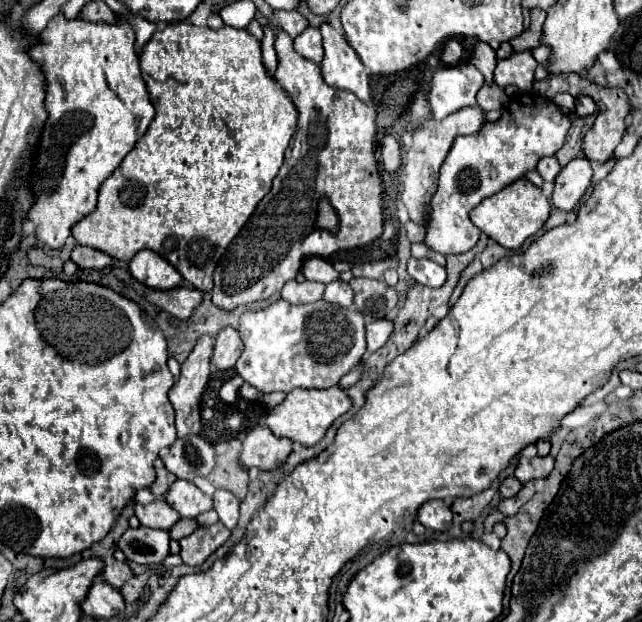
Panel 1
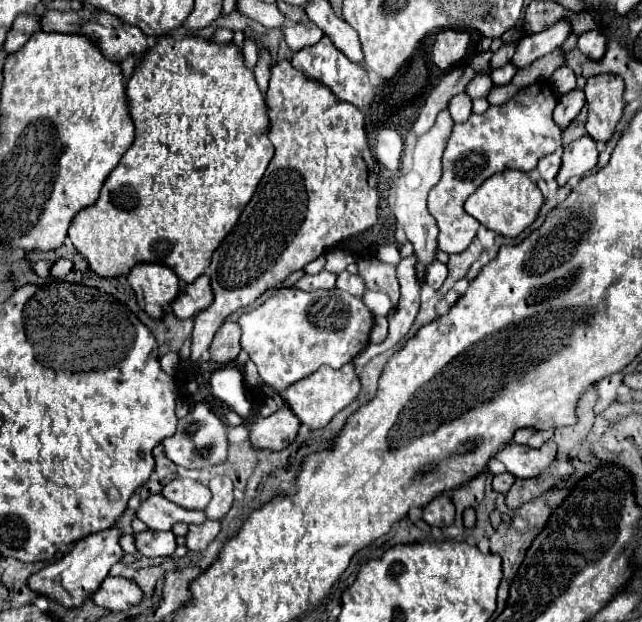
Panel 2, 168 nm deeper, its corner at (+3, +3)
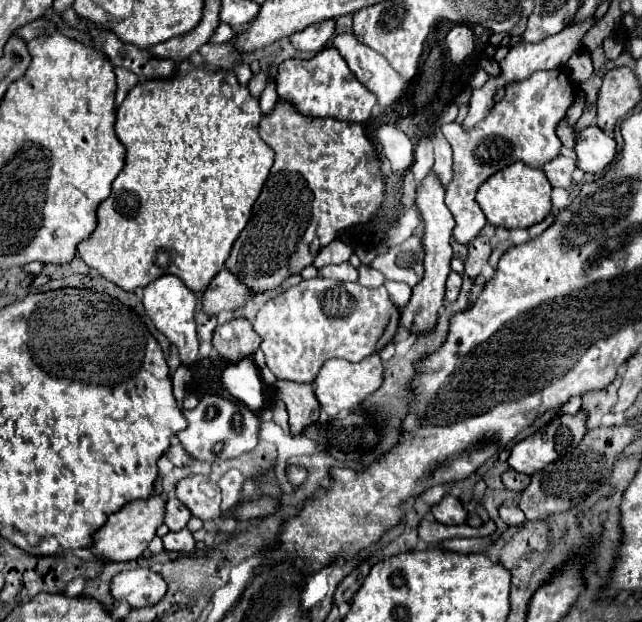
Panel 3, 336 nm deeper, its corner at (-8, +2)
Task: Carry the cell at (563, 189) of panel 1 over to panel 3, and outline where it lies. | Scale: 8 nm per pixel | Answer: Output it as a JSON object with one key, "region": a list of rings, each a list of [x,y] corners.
{"region":[[[589,126],[577,136],[575,150],[577,168],[587,174],[597,174],[615,158],[615,138],[597,126]]]}

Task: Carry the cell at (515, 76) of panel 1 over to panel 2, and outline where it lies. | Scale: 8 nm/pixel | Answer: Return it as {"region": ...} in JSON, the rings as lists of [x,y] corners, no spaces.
{"region":[[[558,19],[554,25],[550,25],[548,29],[540,31],[540,33],[532,33],[528,37],[524,37],[512,57],[512,63],[516,67],[526,67],[532,61],[536,61],[538,57],[554,51],[556,47],[560,47],[568,35],[572,33],[572,25],[566,19]]]}

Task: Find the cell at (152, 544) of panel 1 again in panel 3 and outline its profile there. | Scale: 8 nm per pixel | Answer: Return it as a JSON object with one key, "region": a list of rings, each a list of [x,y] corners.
{"region":[[[187,528],[179,532],[169,532],[163,536],[163,546],[167,552],[191,552],[195,548],[195,538]]]}

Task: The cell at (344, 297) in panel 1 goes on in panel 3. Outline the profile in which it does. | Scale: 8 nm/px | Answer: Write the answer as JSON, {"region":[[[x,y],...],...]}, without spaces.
{"region":[[[363,264],[359,268],[359,280],[357,280],[357,284],[365,286],[365,288],[379,288],[383,282],[385,282],[383,274],[379,274],[377,270],[373,270],[371,266],[365,266]]]}

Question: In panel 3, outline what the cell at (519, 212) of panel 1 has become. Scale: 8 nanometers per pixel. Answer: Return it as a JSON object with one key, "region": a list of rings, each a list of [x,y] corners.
{"region":[[[517,162],[483,182],[477,192],[477,204],[483,210],[487,222],[493,226],[503,226],[507,230],[531,228],[551,212],[551,184],[541,168],[531,168],[523,162]]]}

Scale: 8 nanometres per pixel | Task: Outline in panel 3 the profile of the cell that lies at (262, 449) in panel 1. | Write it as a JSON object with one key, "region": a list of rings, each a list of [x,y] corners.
{"region":[[[275,382],[277,398],[281,398],[289,412],[289,428],[291,434],[303,434],[307,426],[319,420],[319,402],[311,390],[311,384],[295,384],[295,382]]]}

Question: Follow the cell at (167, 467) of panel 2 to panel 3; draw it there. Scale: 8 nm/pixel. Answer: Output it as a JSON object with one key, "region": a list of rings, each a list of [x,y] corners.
{"region":[[[177,444],[177,446],[171,446],[167,452],[165,452],[165,456],[175,464],[175,466],[187,466],[189,462],[191,462],[191,458],[187,456],[187,452],[183,450],[183,446],[181,444]]]}

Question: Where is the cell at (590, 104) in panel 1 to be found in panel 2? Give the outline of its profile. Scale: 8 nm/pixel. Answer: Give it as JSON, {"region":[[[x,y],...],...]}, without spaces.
{"region":[[[572,89],[570,93],[564,93],[558,99],[558,105],[554,109],[554,121],[560,129],[568,127],[570,121],[580,113],[584,105],[584,91],[582,89]]]}

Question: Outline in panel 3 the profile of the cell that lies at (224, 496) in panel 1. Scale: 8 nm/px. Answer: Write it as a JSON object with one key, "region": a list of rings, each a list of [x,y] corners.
{"region":[[[229,470],[221,480],[219,480],[219,488],[223,494],[223,502],[221,502],[221,512],[227,512],[229,508],[233,508],[243,492],[243,474],[239,474],[239,470]]]}

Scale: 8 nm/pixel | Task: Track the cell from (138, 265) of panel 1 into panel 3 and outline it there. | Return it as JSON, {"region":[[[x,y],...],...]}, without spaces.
{"region":[[[165,274],[157,280],[153,280],[151,284],[147,284],[143,288],[143,306],[145,306],[145,312],[149,314],[149,318],[153,320],[155,328],[159,332],[163,332],[177,348],[179,348],[179,356],[181,356],[181,362],[185,366],[193,364],[197,360],[197,348],[199,348],[199,342],[197,342],[197,330],[195,330],[195,320],[193,320],[193,314],[195,314],[195,306],[197,306],[197,296],[193,290],[189,290],[181,278],[173,276],[173,274]]]}

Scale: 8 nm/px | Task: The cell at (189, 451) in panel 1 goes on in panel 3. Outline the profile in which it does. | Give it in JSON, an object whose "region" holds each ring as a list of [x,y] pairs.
{"region":[[[203,396],[197,408],[183,410],[183,414],[185,414],[189,426],[187,426],[187,430],[179,432],[177,438],[181,440],[185,452],[195,460],[201,460],[201,462],[231,460],[257,446],[261,418],[259,418],[259,414],[251,412],[245,404],[231,402],[221,396]]]}

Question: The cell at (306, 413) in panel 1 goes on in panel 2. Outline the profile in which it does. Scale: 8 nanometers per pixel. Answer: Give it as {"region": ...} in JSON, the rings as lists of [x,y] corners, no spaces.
{"region":[[[348,363],[340,369],[332,369],[332,367],[320,367],[316,373],[296,381],[294,385],[290,385],[284,393],[282,399],[290,405],[290,409],[296,413],[296,417],[300,419],[302,425],[308,425],[310,429],[322,429],[330,423],[330,419],[342,411],[344,407],[348,407],[356,395],[360,393],[360,379],[354,371],[354,365]]]}

